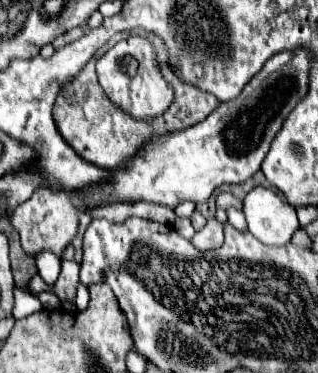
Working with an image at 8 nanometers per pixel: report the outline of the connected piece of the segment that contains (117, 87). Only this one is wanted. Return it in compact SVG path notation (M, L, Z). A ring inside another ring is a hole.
M129 37L127 41L121 41L115 47L111 47L103 57L97 59L97 75L99 75L99 83L101 83L103 91L105 93L117 93L117 95L113 95L113 101L119 107L123 107L123 111L131 113L133 117L151 119L151 117L163 113L171 103L173 89L163 79L163 75L159 73L157 65L155 65L155 59L153 59L153 47L151 47L147 37ZM125 57L133 57L133 59L139 61L139 69L137 69L135 77L129 77L123 71L123 59ZM129 99L133 99L135 105L131 105Z

